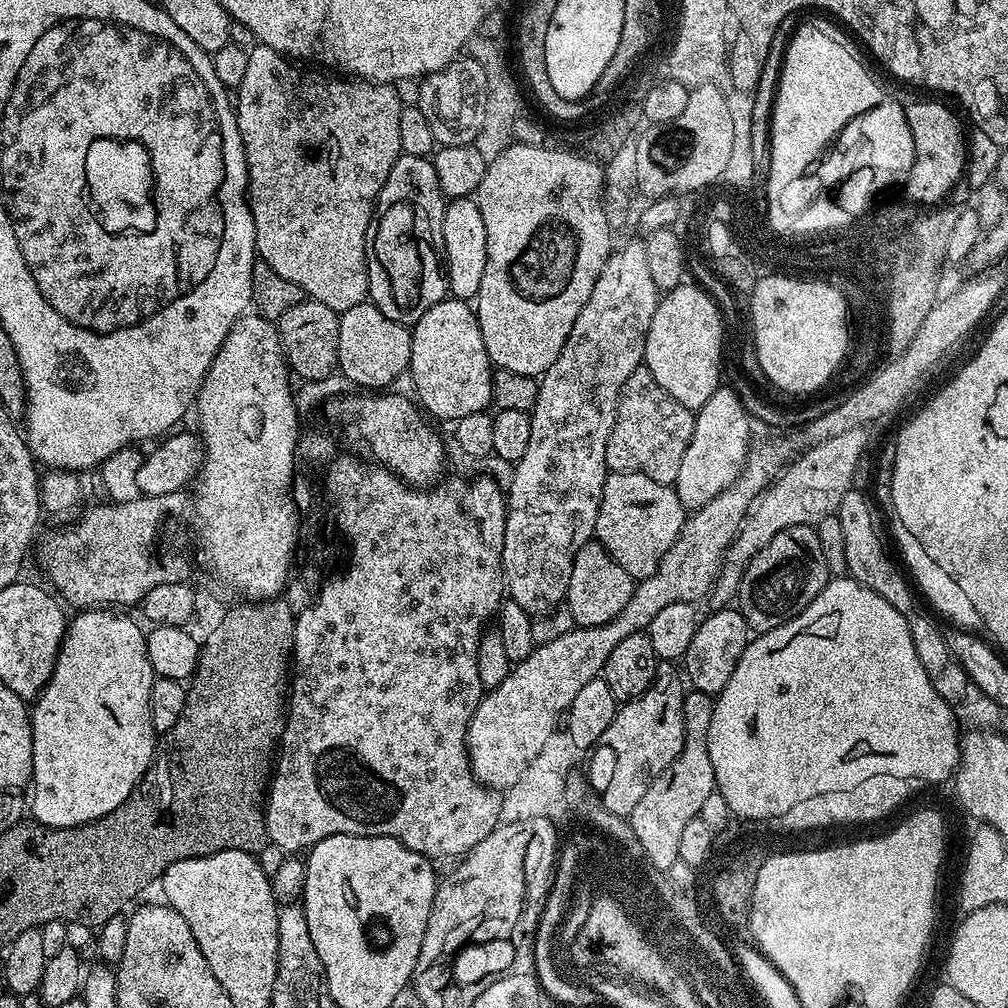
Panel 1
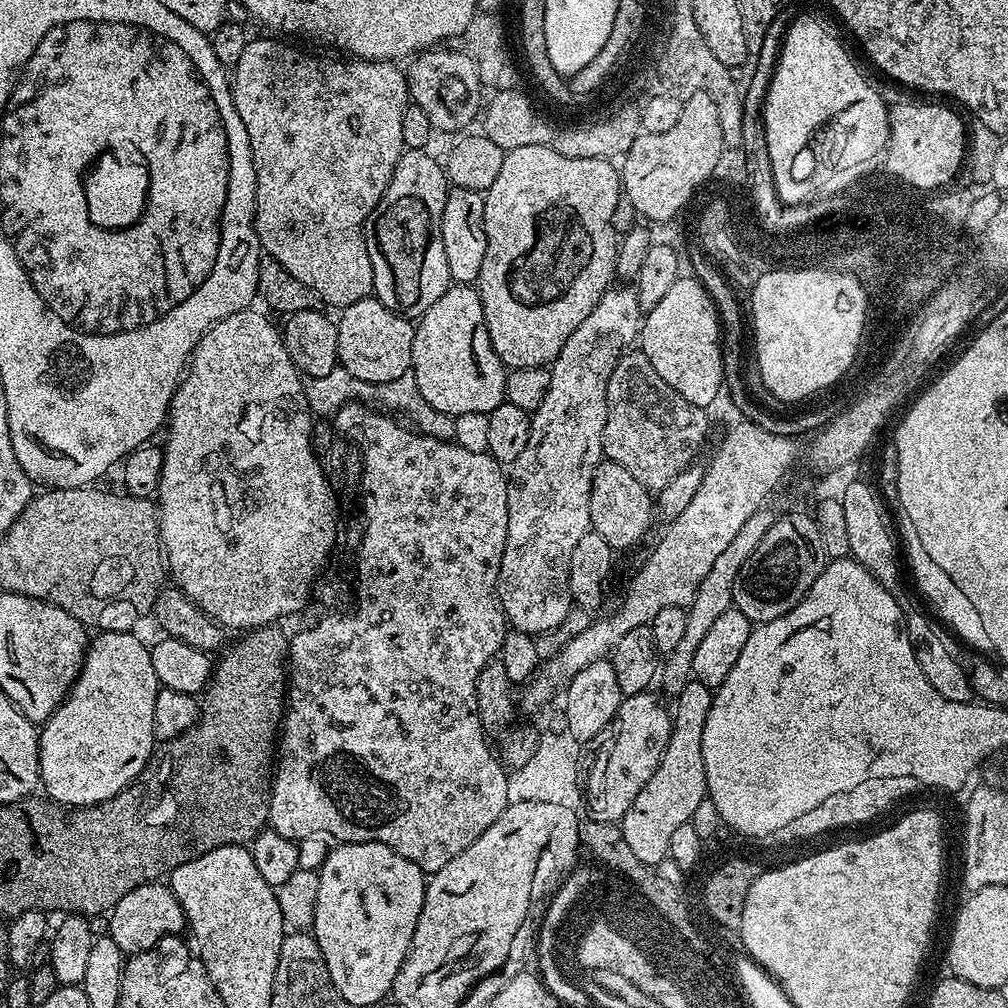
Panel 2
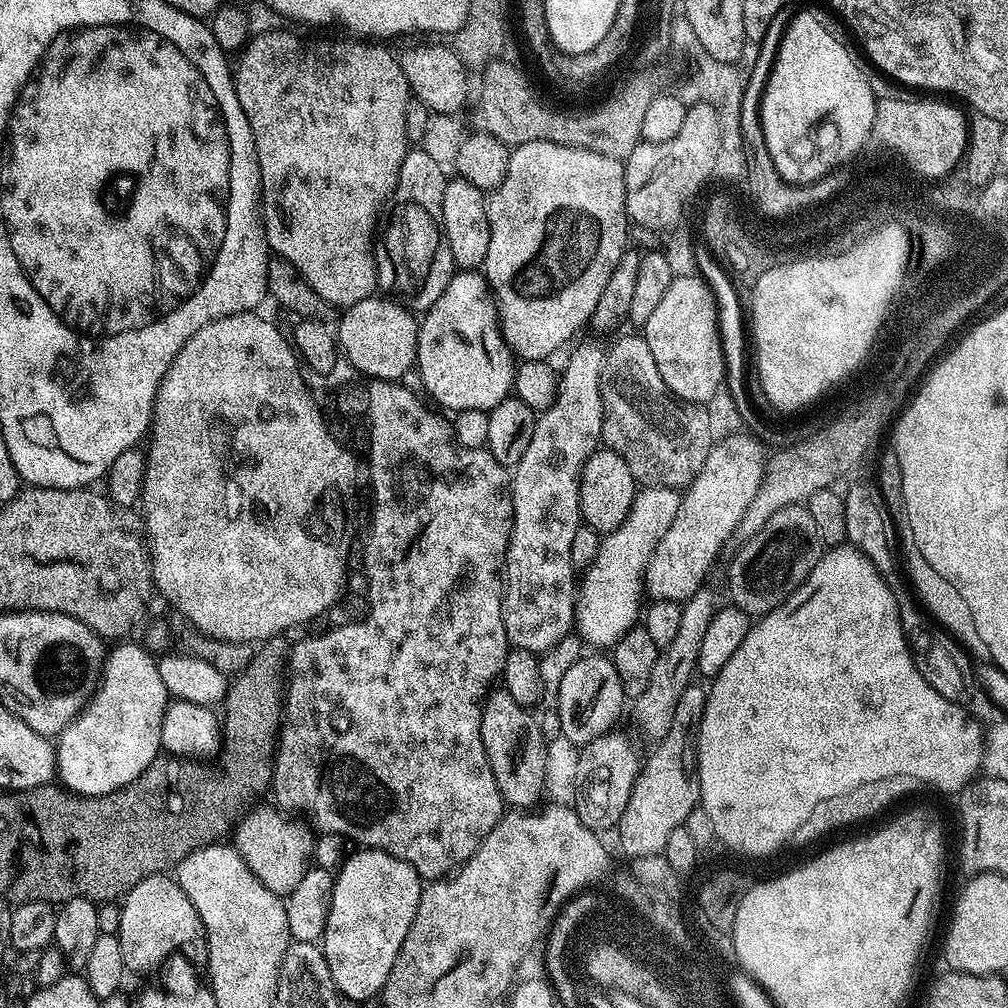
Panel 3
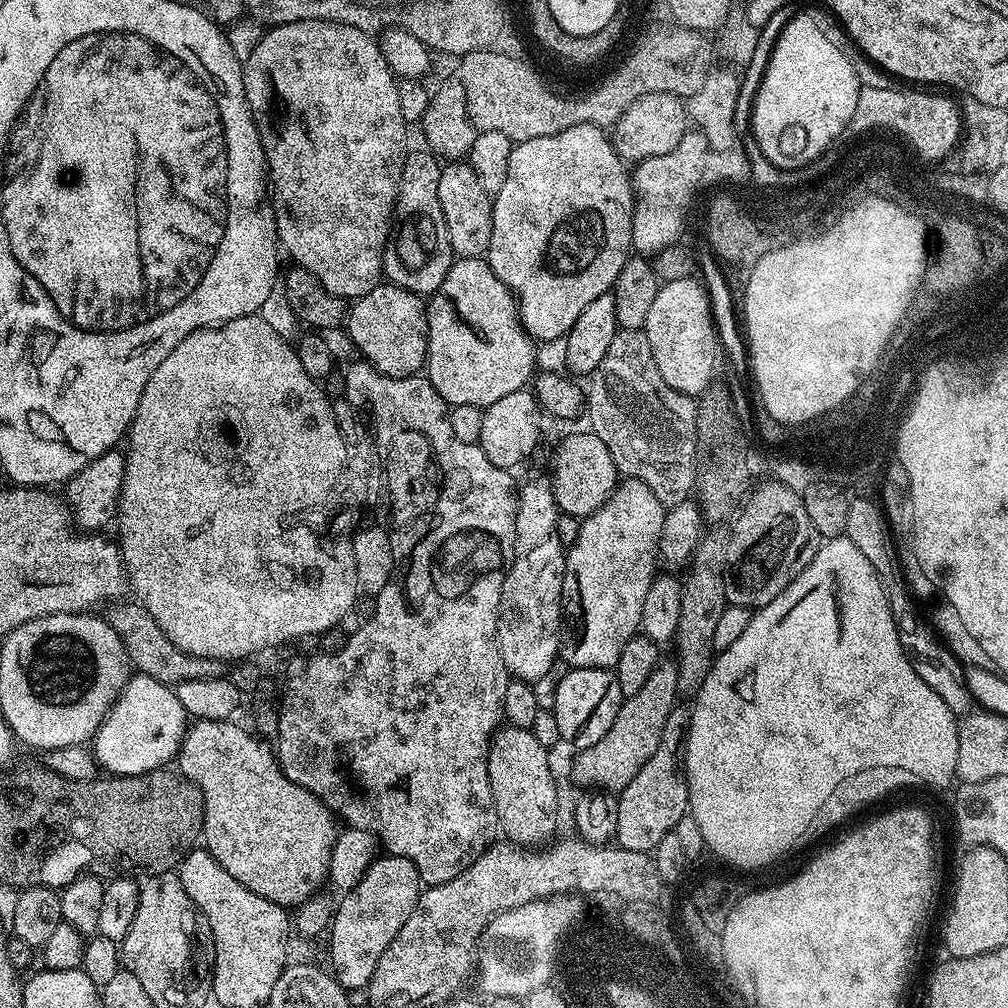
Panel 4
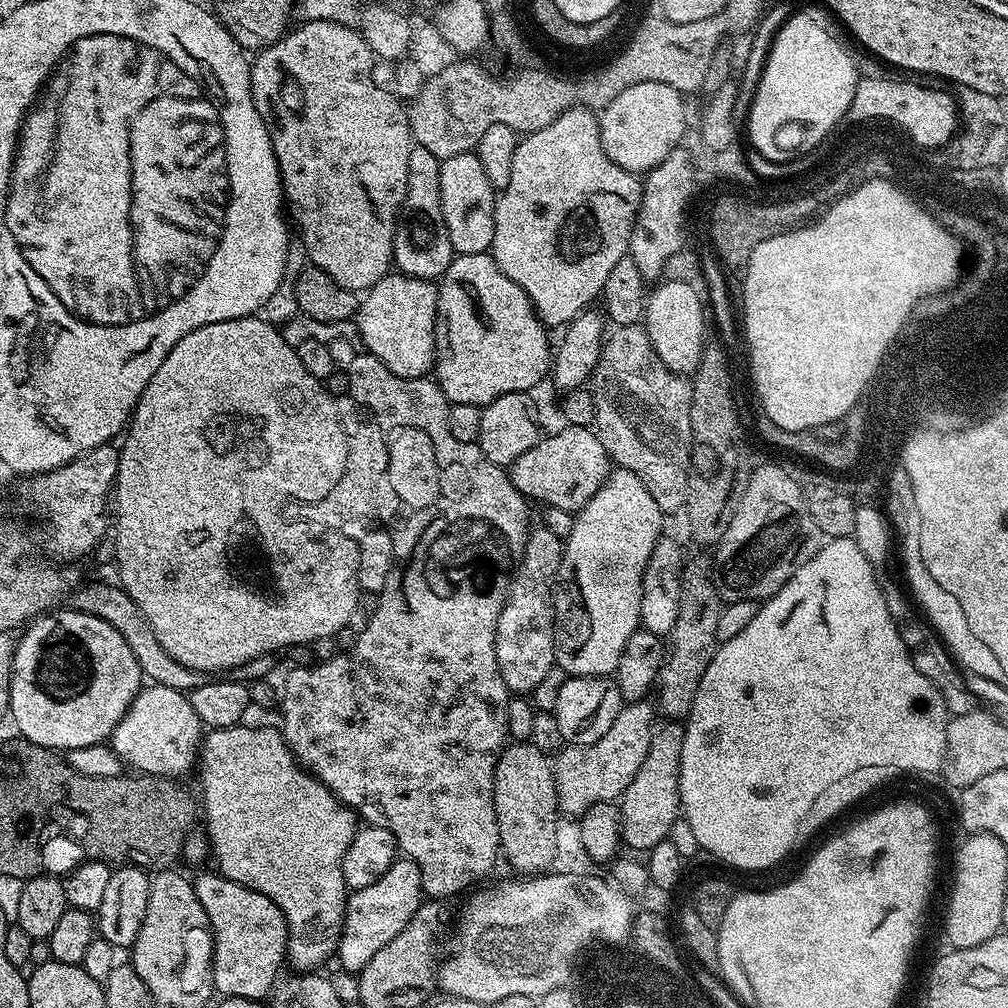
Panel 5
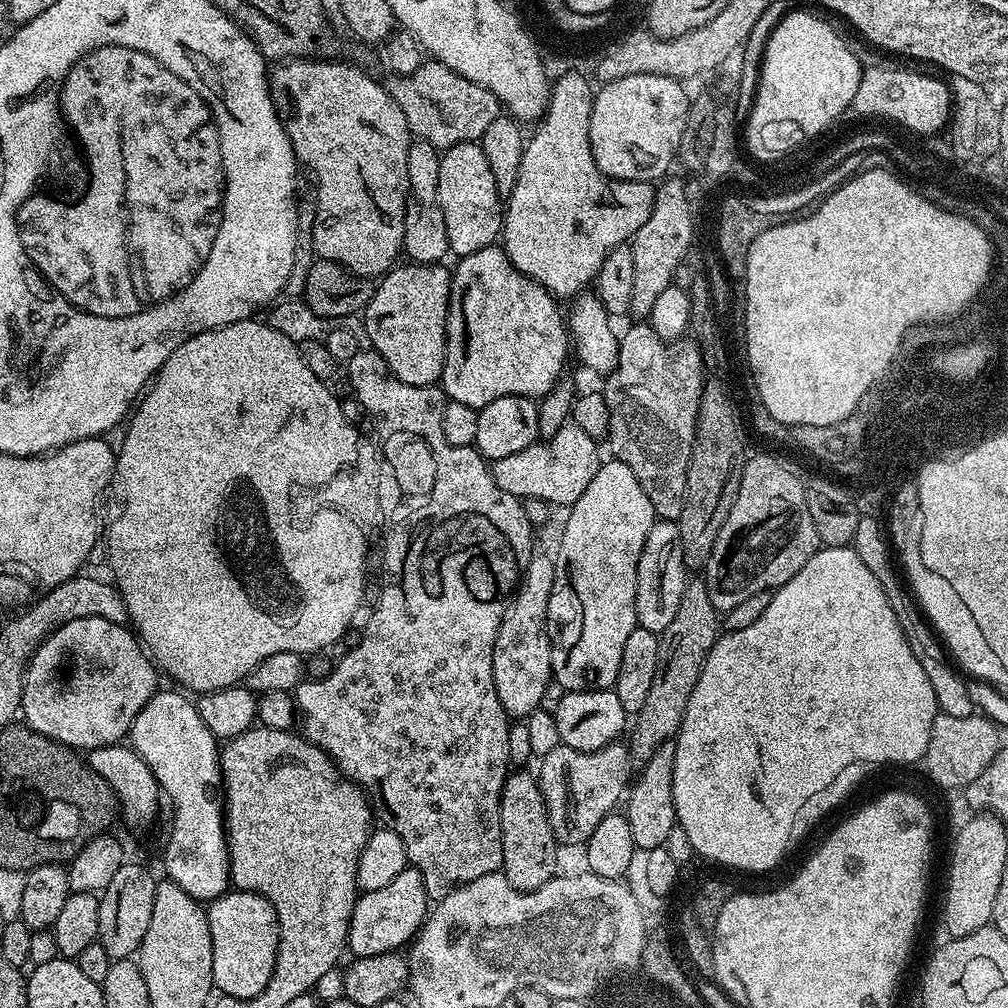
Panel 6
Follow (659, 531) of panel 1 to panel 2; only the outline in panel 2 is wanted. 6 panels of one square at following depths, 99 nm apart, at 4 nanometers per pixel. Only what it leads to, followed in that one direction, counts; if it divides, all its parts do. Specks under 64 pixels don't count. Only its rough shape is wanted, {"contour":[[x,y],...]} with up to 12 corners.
{"contour":[[601,463],[591,531],[613,550],[647,534],[653,493],[630,470]]}

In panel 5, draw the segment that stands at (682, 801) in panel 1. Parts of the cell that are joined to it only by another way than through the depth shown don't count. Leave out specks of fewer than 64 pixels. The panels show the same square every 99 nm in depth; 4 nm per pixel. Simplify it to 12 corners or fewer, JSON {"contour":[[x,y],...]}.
{"contour":[[684,724],[652,733],[618,801],[625,845],[646,854],[681,819]]}

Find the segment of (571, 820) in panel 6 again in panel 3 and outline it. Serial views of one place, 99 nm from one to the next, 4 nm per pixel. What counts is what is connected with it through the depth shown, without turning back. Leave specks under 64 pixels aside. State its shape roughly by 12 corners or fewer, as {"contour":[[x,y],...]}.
{"contour":[[701,590],[635,697],[636,728],[651,742],[670,730],[693,683],[718,601]]}

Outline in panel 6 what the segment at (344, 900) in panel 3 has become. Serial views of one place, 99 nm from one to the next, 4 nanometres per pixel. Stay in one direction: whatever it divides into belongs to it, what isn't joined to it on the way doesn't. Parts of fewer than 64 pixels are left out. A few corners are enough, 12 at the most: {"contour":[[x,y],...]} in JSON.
{"contour":[[408,866],[357,899],[348,931],[356,958],[403,949],[430,901]]}

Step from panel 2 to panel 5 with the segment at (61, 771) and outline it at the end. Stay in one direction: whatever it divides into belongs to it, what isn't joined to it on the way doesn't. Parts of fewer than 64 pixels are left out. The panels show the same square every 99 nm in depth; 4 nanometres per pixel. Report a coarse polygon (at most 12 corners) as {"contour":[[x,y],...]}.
{"contour":[[141,687],[110,737],[149,776],[197,767],[202,725],[187,695]]}

